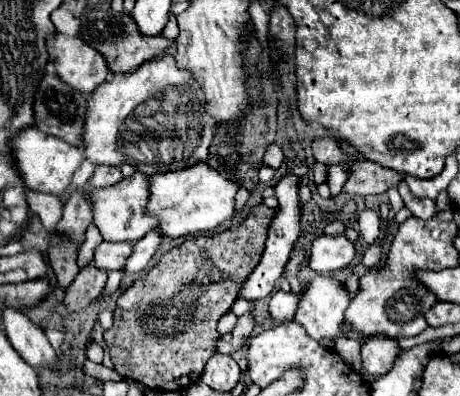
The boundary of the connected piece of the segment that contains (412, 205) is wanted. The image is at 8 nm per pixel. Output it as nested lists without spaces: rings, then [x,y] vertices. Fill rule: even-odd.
[[[401,182],[401,186],[397,190],[399,190],[407,210],[411,212],[411,216],[415,216],[419,220],[429,220],[429,218],[433,218],[437,214],[435,212],[435,202],[429,200],[429,198],[415,198],[405,182]]]

